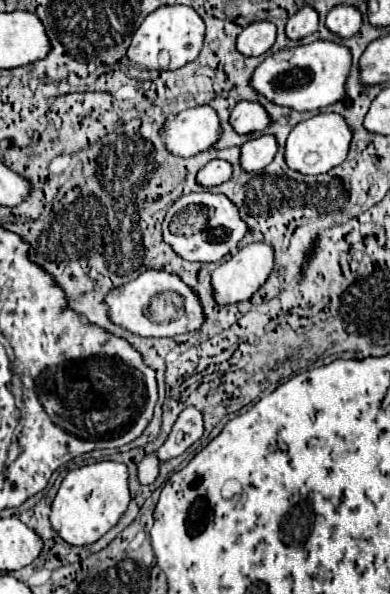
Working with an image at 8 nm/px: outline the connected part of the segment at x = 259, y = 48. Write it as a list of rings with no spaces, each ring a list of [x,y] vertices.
[[[258,21],[248,25],[236,41],[236,47],[246,57],[264,55],[276,41],[276,25],[270,21]]]

